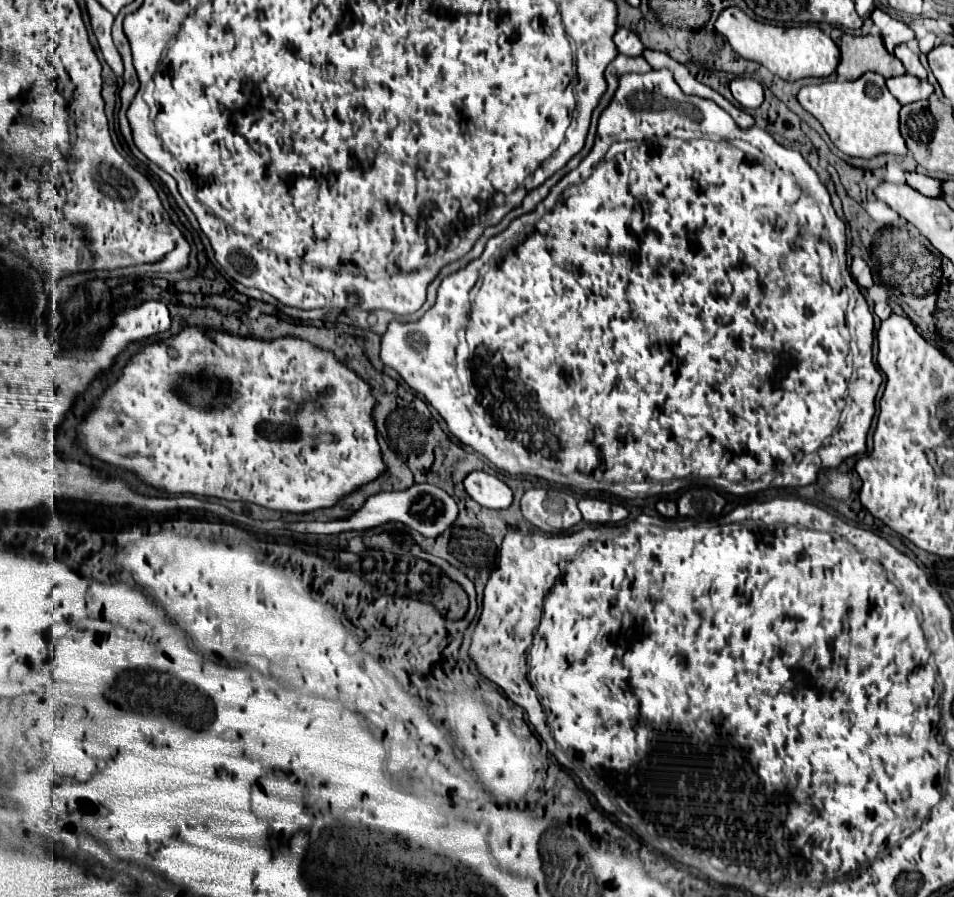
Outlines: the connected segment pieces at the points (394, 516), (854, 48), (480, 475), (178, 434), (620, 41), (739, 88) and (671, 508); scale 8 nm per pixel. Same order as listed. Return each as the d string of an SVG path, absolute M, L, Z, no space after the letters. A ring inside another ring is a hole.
M415 483L407 487L405 491L383 491L375 493L365 499L365 503L353 511L347 519L337 519L337 521L295 521L293 531L301 533L341 533L341 531L361 531L369 527L377 527L389 521L401 521L409 529L417 529L425 537L435 537L443 533L451 523L457 519L457 503L453 501L451 495L447 495L441 487L431 485L431 483Z
M835 29L839 35L833 35L833 41L841 49L841 63L837 75L849 81L859 79L865 71L875 71L885 79L905 73L903 63L885 51L881 39L873 37L853 37Z
M471 471L465 477L465 491L487 509L507 509L513 501L513 491L501 479L485 471Z
M185 327L177 337L147 345L145 351L137 353L133 361L123 369L117 383L103 393L103 397L95 403L95 409L85 417L83 425L79 427L81 445L91 451L91 455L121 467L123 471L135 471L143 481L151 483L157 489L167 493L181 493L181 495L201 495L201 497L219 497L231 501L249 501L263 505L275 511L291 511L291 513L305 513L323 507L335 505L343 495L351 493L363 483L373 481L379 473L385 471L385 463L381 459L381 449L375 437L375 423L373 423L373 405L371 389L363 379L355 375L345 363L337 361L333 353L321 351L307 341L295 337L283 337L275 341L261 341L261 339L245 339L237 335L229 335L225 331L215 329L201 329L201 327ZM187 385L215 385L217 391L223 395L223 405L217 405L217 399L211 401L191 401L185 393Z
M617 27L615 35L613 35L613 41L615 41L619 53L623 53L623 55L635 57L635 55L641 55L641 53L643 53L643 43L641 43L641 39L639 39L633 31L629 31L629 29Z
M735 77L729 83L729 89L735 97L735 101L743 109L757 109L763 103L763 87L755 79L745 79L745 77Z
M659 499L657 501L657 511L659 511L659 515L673 519L673 517L677 517L677 503L671 501L671 499Z

